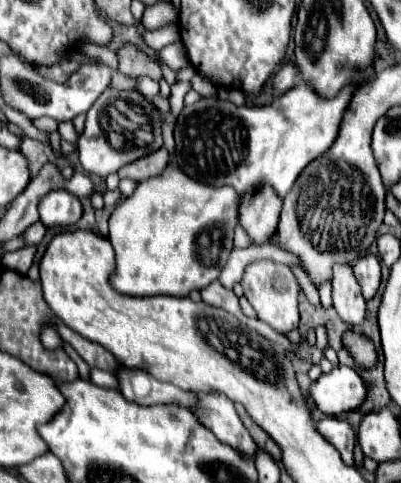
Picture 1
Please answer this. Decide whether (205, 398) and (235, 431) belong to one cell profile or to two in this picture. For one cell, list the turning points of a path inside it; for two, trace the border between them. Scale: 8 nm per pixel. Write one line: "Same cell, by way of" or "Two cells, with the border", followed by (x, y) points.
Same cell, by way of (235, 423)

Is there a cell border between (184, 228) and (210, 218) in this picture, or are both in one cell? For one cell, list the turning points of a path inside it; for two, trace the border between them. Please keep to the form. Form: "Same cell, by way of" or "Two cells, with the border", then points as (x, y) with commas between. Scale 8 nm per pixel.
Same cell, by way of (197, 224)

